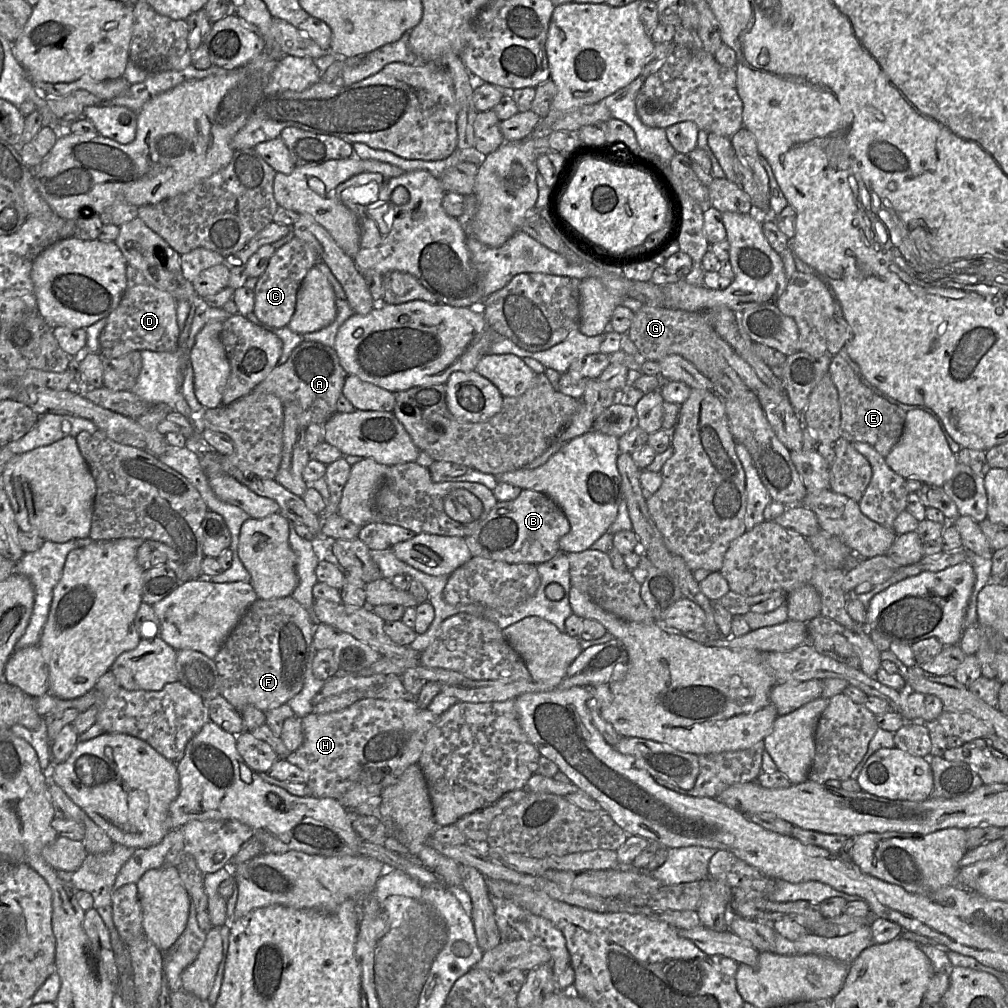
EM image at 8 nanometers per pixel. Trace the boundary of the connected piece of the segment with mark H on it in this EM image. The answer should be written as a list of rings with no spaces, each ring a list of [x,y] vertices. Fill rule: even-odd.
[[[360,699],[340,711],[311,713],[302,717],[304,741],[285,760],[307,774],[307,785],[314,797],[339,799],[348,790],[361,784],[378,784],[386,788],[395,784],[410,765],[419,763],[427,734],[438,718],[428,708],[419,708],[415,699]]]

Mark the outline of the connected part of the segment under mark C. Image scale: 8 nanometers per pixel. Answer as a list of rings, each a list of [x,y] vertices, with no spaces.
[[[296,237],[276,249],[254,289],[254,313],[263,327],[286,327],[295,312],[297,293],[307,273],[320,261],[316,249]]]

